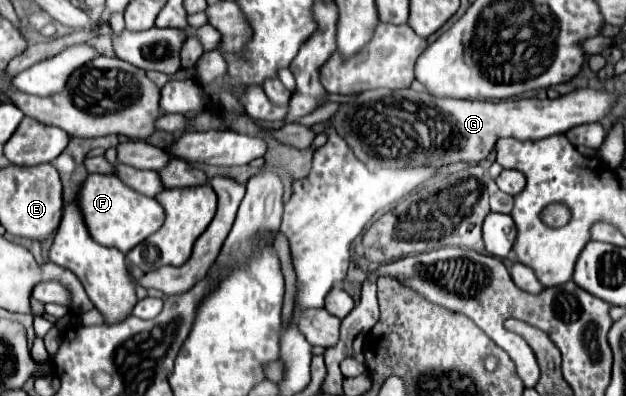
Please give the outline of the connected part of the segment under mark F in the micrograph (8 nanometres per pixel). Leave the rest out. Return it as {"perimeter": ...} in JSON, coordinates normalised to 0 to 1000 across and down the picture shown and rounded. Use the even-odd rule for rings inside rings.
{"perimeter":[[[141,442],[128,467],[121,508],[144,598],[166,624],[185,624],[195,639],[214,629],[262,563],[262,528],[249,503],[201,472],[182,442]]]}

